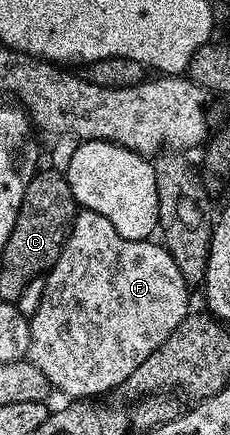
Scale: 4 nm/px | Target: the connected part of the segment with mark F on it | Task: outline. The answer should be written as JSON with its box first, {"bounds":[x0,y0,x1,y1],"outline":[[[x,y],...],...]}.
{"bounds":[28,209,192,400],"outline":[[[79,209],[74,215],[74,226],[70,230],[70,235],[66,237],[66,243],[56,264],[45,275],[45,282],[46,287],[42,290],[42,299],[39,300],[34,315],[31,313],[28,318],[30,323],[28,359],[36,368],[40,368],[41,372],[44,372],[44,376],[47,377],[55,391],[63,390],[70,400],[94,400],[99,397],[97,394],[106,394],[109,390],[117,391],[122,382],[128,380],[128,376],[132,376],[132,372],[136,372],[136,368],[140,368],[140,364],[144,364],[144,360],[148,360],[148,356],[152,356],[152,352],[156,352],[156,348],[160,348],[160,344],[164,344],[164,340],[168,340],[168,336],[172,336],[172,332],[192,310],[192,306],[190,306],[191,287],[184,280],[180,268],[176,268],[176,264],[166,251],[165,246],[154,240],[124,239],[119,232],[116,232],[116,228],[109,223],[108,219],[94,211],[85,209]]]}

